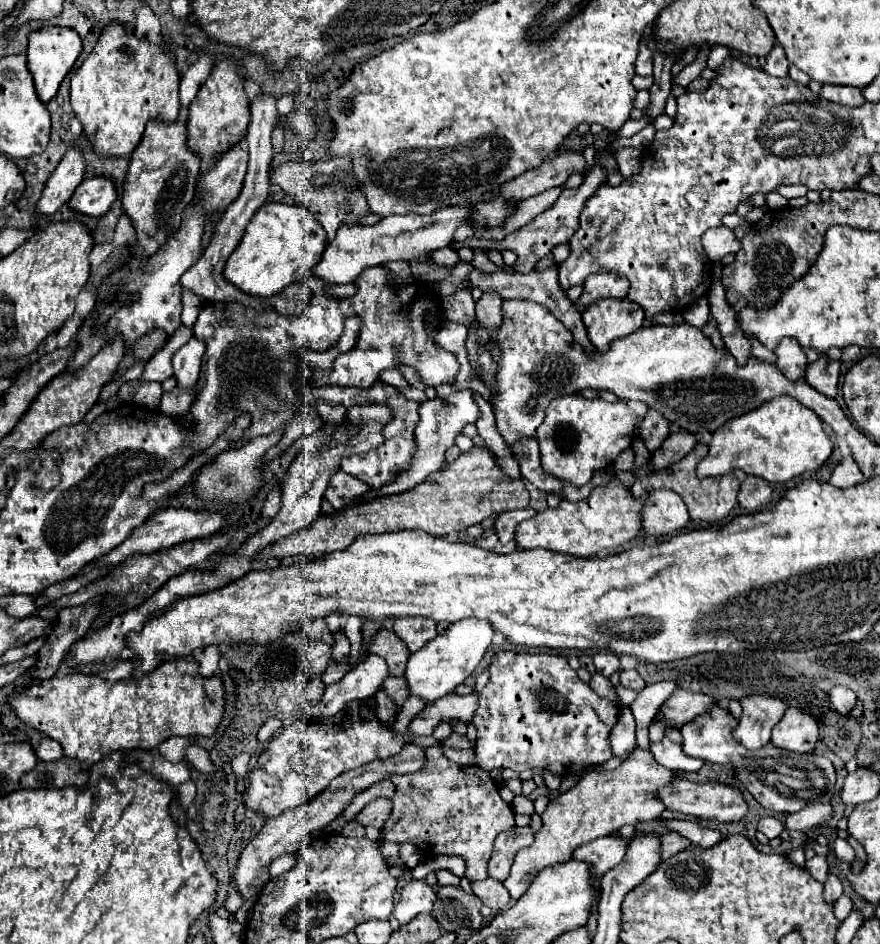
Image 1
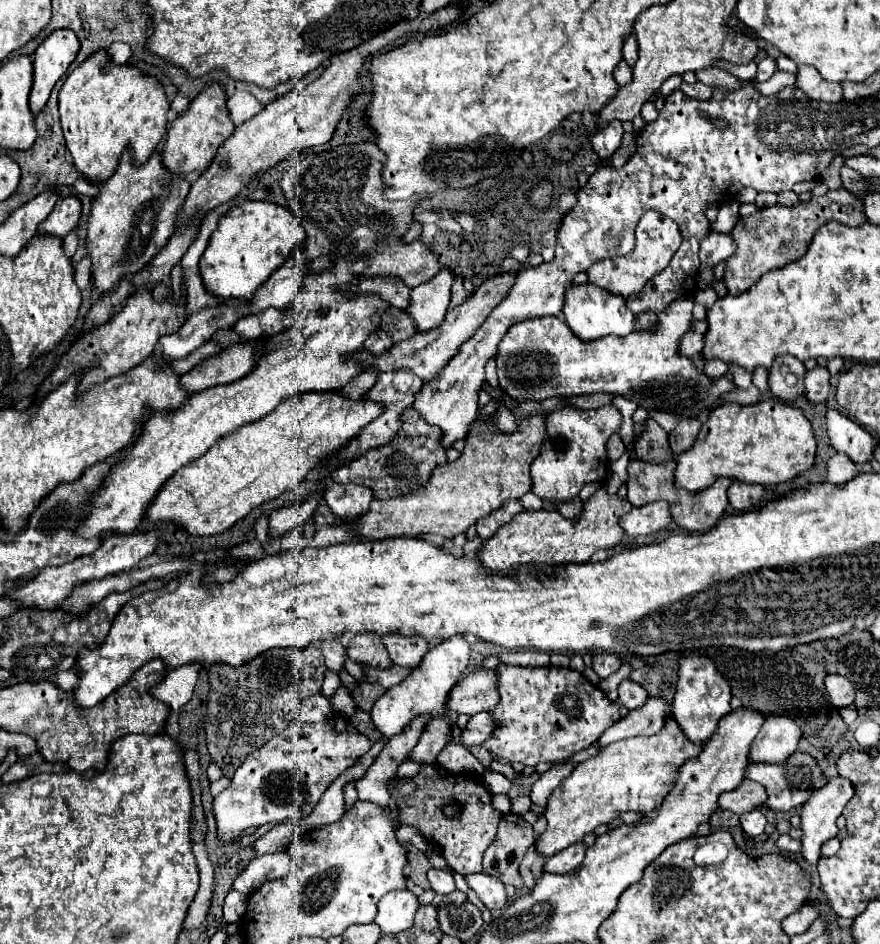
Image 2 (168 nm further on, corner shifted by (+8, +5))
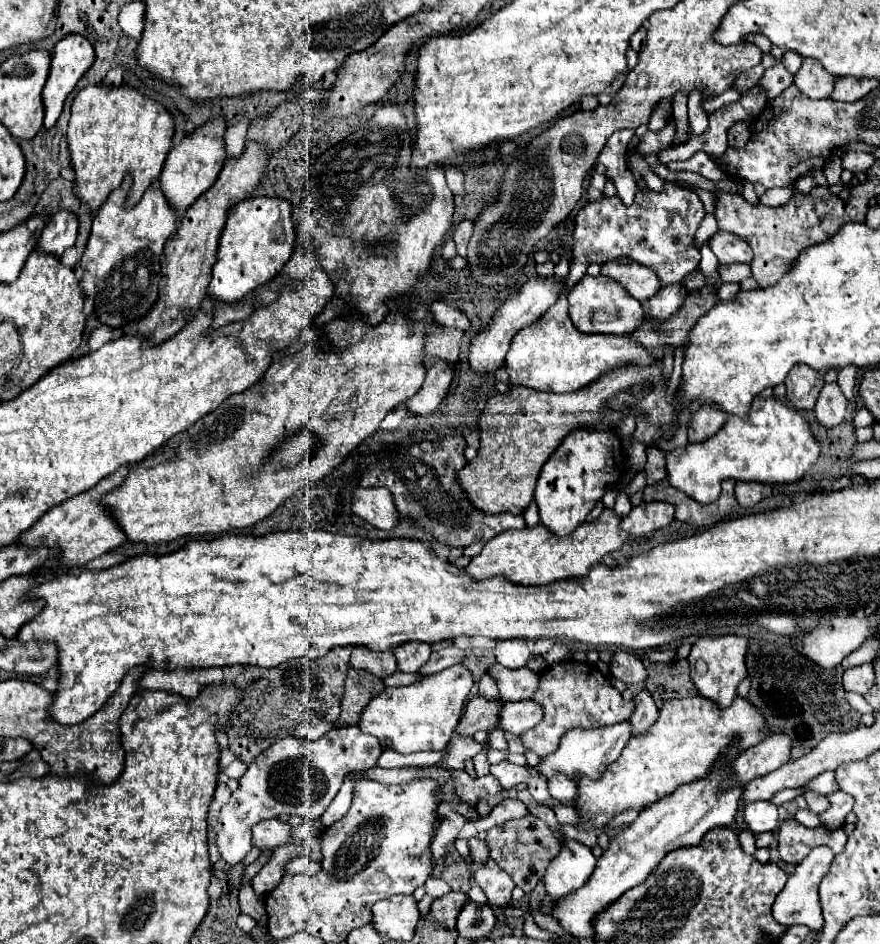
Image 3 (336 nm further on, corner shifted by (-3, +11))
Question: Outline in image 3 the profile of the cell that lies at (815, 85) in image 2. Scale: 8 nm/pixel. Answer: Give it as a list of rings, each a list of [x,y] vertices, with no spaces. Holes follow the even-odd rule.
[[[803,59],[801,69],[795,75],[795,85],[811,99],[825,99],[835,89],[835,75],[823,71],[817,59]]]

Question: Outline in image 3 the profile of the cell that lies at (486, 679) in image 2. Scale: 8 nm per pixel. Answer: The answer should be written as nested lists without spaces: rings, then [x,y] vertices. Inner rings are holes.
[[[491,665],[485,671],[489,677],[495,679],[499,687],[499,699],[503,701],[523,701],[529,699],[539,683],[539,675],[525,667],[509,669],[503,665]]]

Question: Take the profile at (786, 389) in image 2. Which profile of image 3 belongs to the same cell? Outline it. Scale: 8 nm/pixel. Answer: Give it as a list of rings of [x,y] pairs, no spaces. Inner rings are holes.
[[[807,365],[793,367],[785,379],[787,399],[797,409],[813,409],[823,385],[825,385],[823,377],[817,371],[811,371],[811,367]]]

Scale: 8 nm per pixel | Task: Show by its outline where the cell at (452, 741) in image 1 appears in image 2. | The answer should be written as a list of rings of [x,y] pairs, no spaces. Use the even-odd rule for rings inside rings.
[[[492,713],[472,715],[466,729],[462,729],[462,743],[466,747],[476,745],[476,743],[484,743],[494,729],[496,729],[496,719],[492,717]]]

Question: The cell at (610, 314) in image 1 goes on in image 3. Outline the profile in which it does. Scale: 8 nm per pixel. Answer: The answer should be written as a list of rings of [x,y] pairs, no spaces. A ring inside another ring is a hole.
[[[585,275],[567,295],[569,317],[573,325],[583,333],[609,333],[609,335],[631,335],[643,321],[645,313],[637,299],[633,299],[625,287],[605,275]]]

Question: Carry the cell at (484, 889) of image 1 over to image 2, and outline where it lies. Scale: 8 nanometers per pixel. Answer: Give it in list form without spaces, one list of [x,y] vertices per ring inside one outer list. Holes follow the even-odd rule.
[[[476,873],[476,875],[466,875],[464,877],[468,887],[480,897],[480,901],[490,909],[490,911],[500,911],[506,905],[506,893],[504,885],[496,881],[496,877],[488,873]]]

